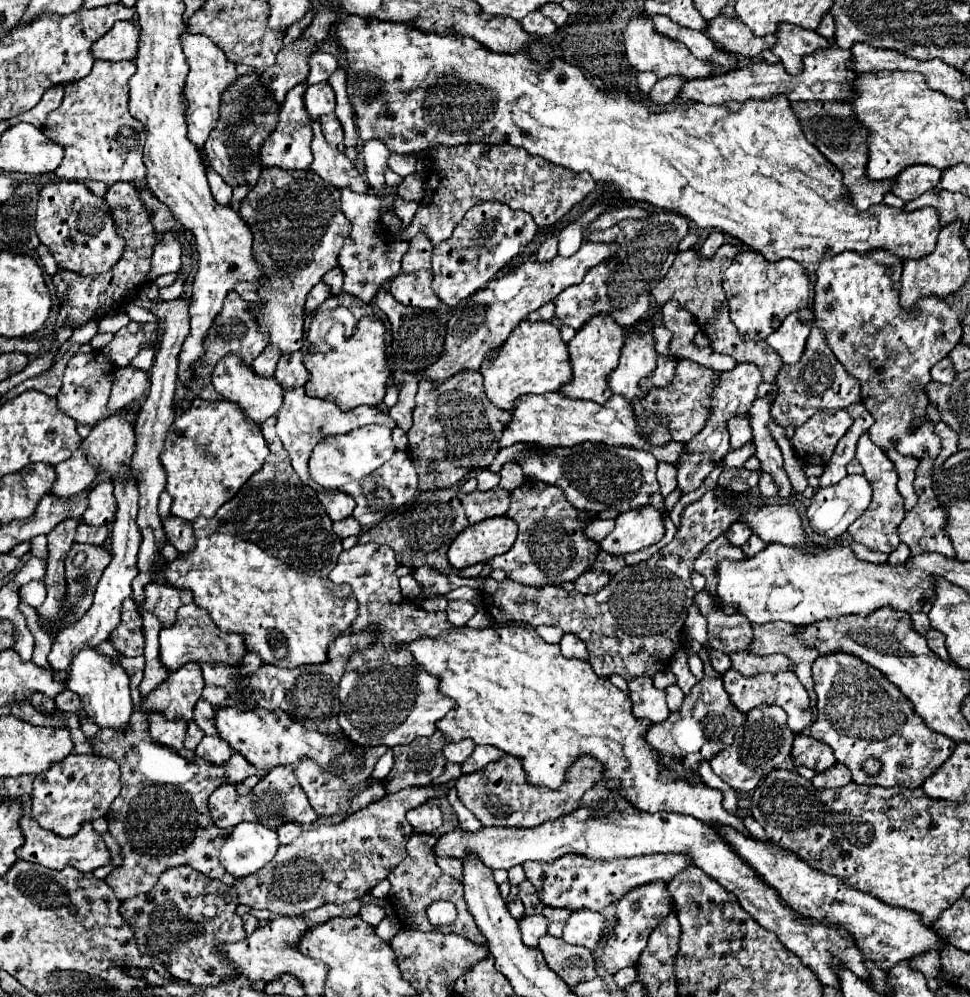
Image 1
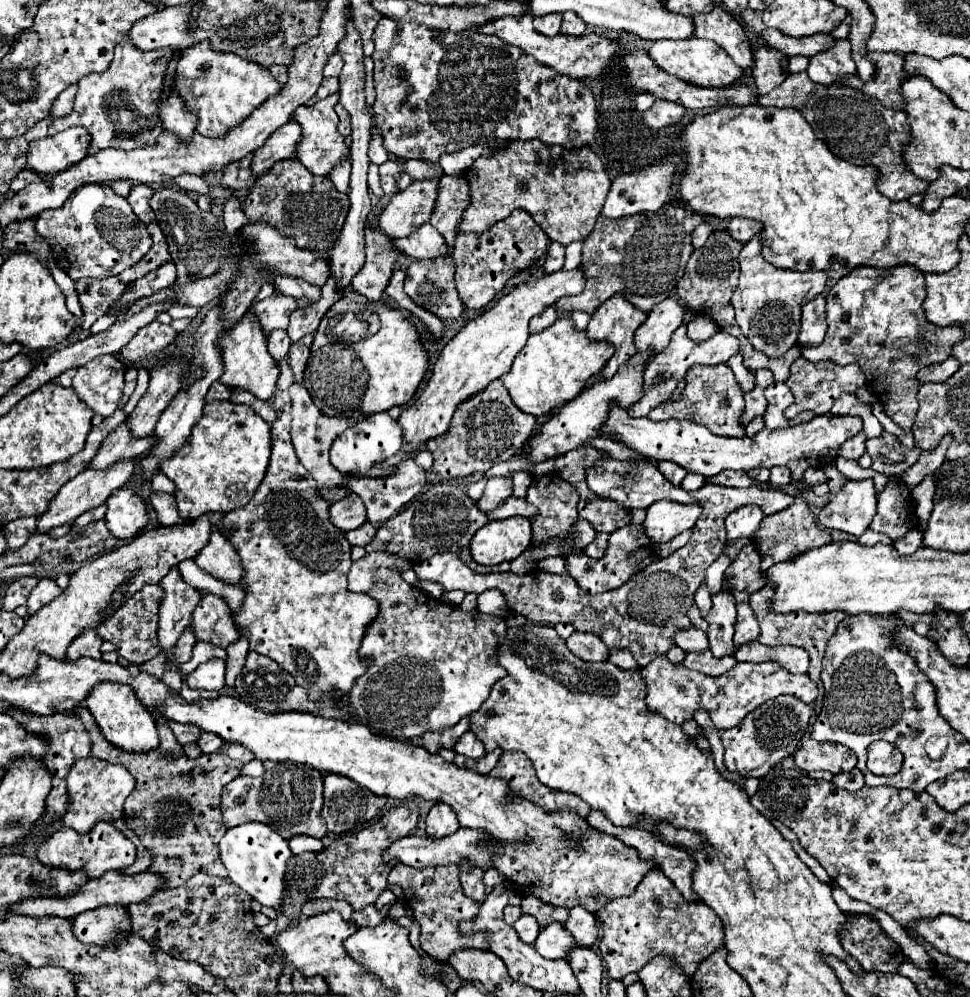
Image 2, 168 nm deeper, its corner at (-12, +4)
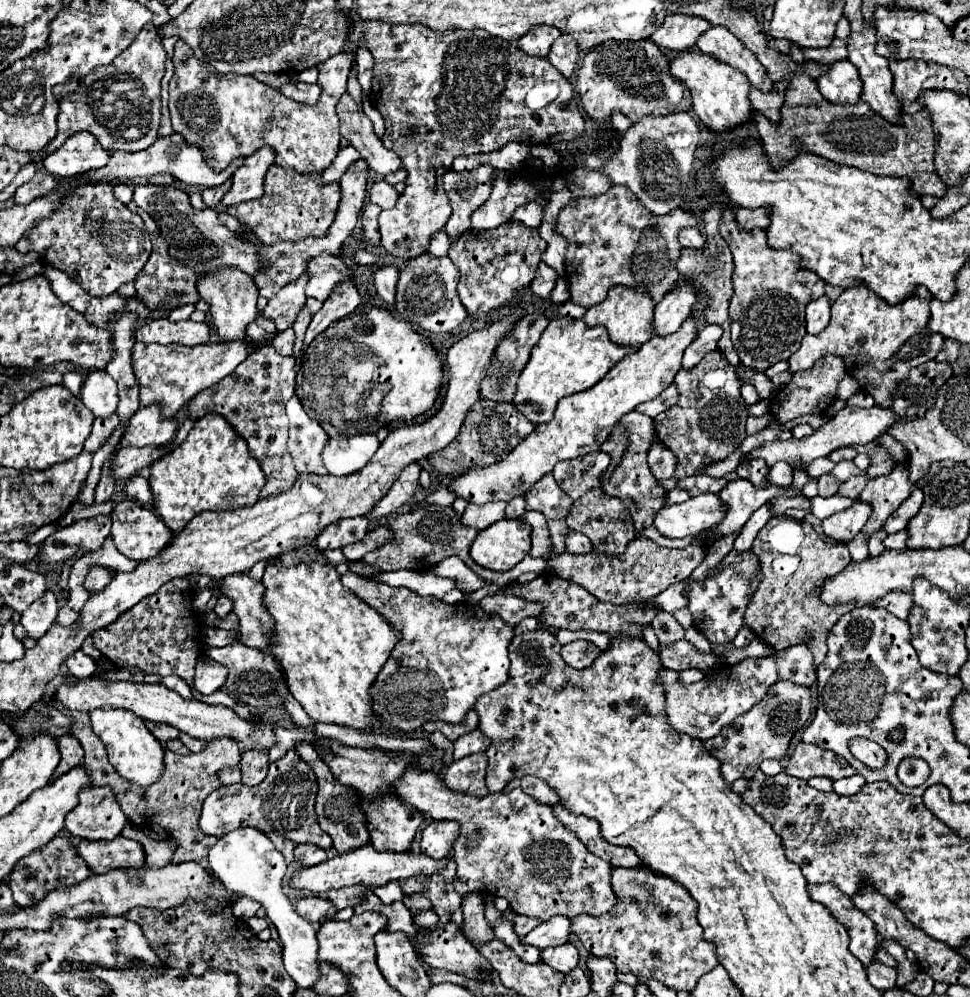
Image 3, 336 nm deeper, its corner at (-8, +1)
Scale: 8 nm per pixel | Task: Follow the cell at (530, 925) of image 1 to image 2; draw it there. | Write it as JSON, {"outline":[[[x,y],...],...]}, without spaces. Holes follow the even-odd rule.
{"outline":[[[551,923],[549,927],[541,929],[535,941],[537,953],[541,953],[545,959],[567,959],[573,947],[577,947],[577,943],[561,923]]]}

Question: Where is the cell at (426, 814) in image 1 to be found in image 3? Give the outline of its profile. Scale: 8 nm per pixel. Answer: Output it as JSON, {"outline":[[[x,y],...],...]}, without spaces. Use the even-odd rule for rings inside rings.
{"outline":[[[433,820],[421,838],[421,852],[431,858],[443,858],[453,850],[453,838],[457,838],[459,822],[453,820]]]}

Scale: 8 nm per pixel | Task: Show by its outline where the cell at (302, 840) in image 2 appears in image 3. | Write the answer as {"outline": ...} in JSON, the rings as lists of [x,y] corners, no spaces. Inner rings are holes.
{"outline":[[[297,844],[295,846],[295,862],[299,862],[303,868],[315,866],[319,862],[327,860],[327,852],[313,844]]]}

